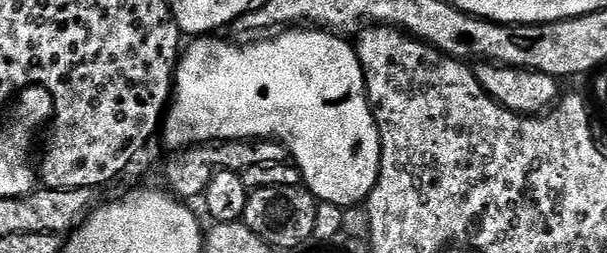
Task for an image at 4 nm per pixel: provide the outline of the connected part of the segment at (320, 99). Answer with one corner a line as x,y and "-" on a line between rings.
287,28
276,38
263,36
258,40
251,40
248,46
238,46
235,42
226,42
223,36
199,36
186,43
182,51
179,64
175,68
175,85
169,109
165,114
165,121
161,126
161,138
168,142
172,151
178,152
189,146
210,144
212,142
231,142
233,139
268,138
287,147
290,161
299,169
301,182
310,190
319,202
337,204
341,207
358,206
366,203
367,197
373,192
379,176
381,164
381,144
379,143
379,129
375,123
375,113
371,110
371,101
367,98
367,85
361,68
358,49
346,42
346,37
322,28

